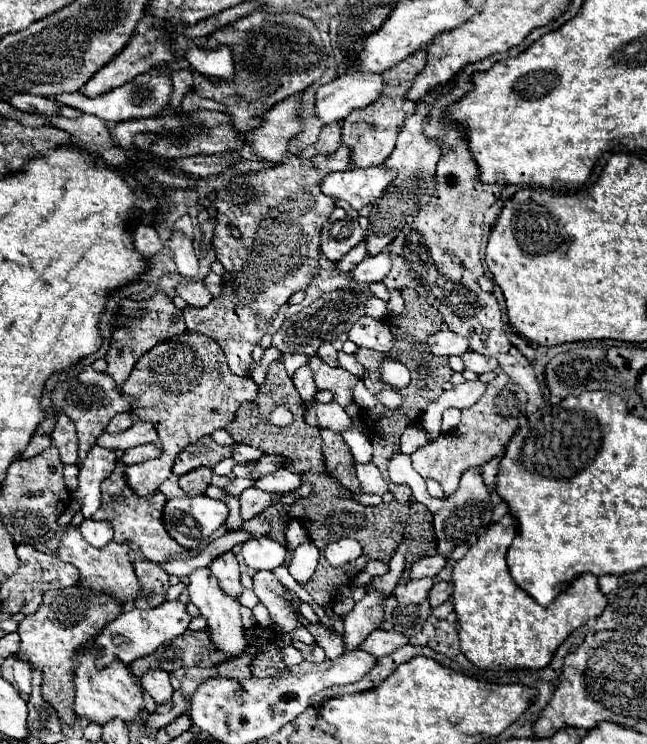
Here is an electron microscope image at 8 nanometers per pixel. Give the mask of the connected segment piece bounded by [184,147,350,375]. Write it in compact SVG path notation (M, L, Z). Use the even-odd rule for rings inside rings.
M340 147L334 155L316 155L314 159L302 159L300 155L290 155L284 163L276 167L238 175L234 181L236 185L240 185L238 191L220 189L216 193L214 207L218 209L218 217L214 221L214 249L222 249L222 255L228 255L228 257L240 257L242 271L236 273L236 271L226 269L226 273L222 275L224 277L222 295L212 299L206 307L186 305L184 321L188 329L204 333L212 339L218 339L218 345L226 353L230 371L236 375L250 375L250 369L254 367L252 349L270 327L274 313L292 297L296 289L308 287L312 277L318 273L320 229L334 209L334 199L326 197L320 191L320 181L326 177L326 173L334 169L350 169L350 151L346 147ZM228 223L240 229L242 233L240 239L228 233Z

